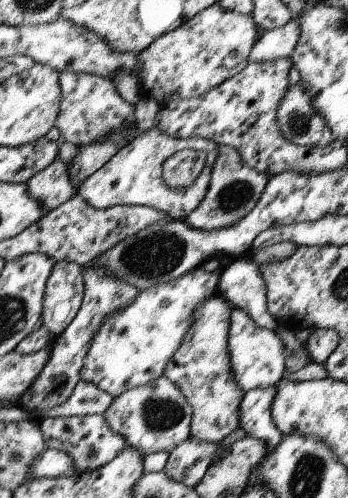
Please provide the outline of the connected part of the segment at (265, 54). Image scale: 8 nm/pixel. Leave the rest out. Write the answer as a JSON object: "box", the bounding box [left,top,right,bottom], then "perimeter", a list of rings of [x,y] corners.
{"box":[248,20,301,62],"perimeter":[[[290,20],[281,28],[262,31],[250,50],[248,62],[265,62],[278,58],[290,58],[301,34],[300,24]]]}

